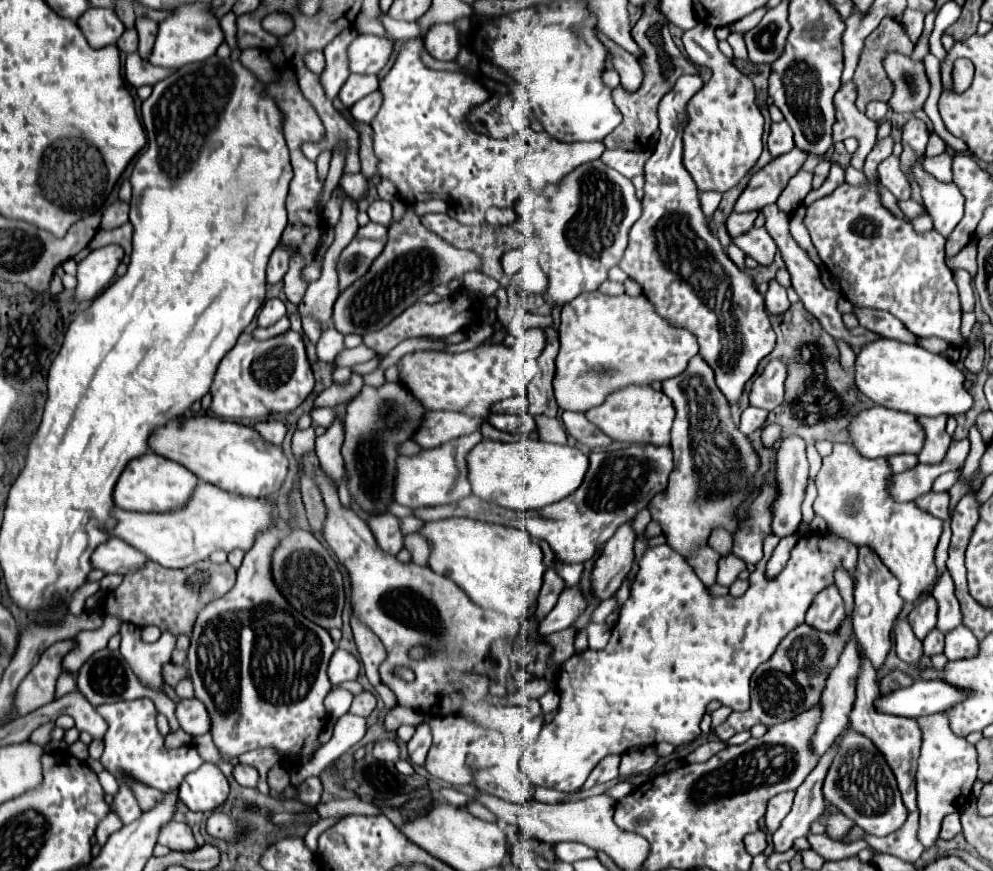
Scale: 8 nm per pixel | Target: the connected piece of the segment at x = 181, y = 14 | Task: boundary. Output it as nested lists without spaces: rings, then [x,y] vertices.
[[[196,2],[196,4],[180,6],[178,10],[174,10],[172,16],[168,16],[164,22],[158,24],[156,44],[148,56],[148,62],[162,68],[180,68],[184,64],[202,62],[208,56],[214,56],[222,42],[224,42],[222,28],[218,20],[206,10],[204,4]]]

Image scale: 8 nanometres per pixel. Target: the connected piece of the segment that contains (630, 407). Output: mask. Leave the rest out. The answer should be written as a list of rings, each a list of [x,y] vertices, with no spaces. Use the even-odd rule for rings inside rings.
[[[630,384],[628,388],[612,392],[604,404],[590,408],[586,418],[596,424],[604,434],[618,442],[630,444],[656,444],[670,446],[670,428],[674,420],[674,406],[664,392],[654,390],[652,386]]]

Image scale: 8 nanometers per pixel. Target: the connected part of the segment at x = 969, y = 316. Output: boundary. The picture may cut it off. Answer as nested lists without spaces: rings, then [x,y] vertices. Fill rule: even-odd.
[[[974,312],[962,313],[960,330],[962,332],[962,336],[964,336],[964,340],[967,341],[968,338],[970,337],[970,332],[975,322],[976,322],[976,316]]]

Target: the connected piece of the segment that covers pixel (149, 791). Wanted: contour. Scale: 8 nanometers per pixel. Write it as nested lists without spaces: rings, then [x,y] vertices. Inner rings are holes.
[[[132,784],[132,788],[138,788],[138,800],[140,800],[140,806],[142,810],[148,812],[148,808],[154,808],[160,800],[164,800],[164,792],[156,790],[156,788],[148,788],[148,786],[142,786],[142,784]]]

